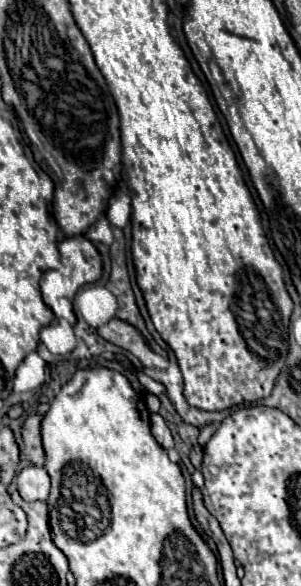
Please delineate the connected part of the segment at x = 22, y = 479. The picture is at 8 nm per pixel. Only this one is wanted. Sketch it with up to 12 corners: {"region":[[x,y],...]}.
{"region":[[29,465],[17,475],[17,491],[25,501],[49,497],[49,475]]}

